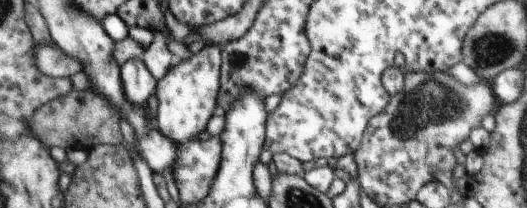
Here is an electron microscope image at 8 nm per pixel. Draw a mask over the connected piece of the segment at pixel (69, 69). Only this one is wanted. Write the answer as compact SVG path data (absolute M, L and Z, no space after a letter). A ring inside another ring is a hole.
M54 42L36 44L36 61L47 75L56 78L72 78L82 72L82 64L76 58L66 56Z

